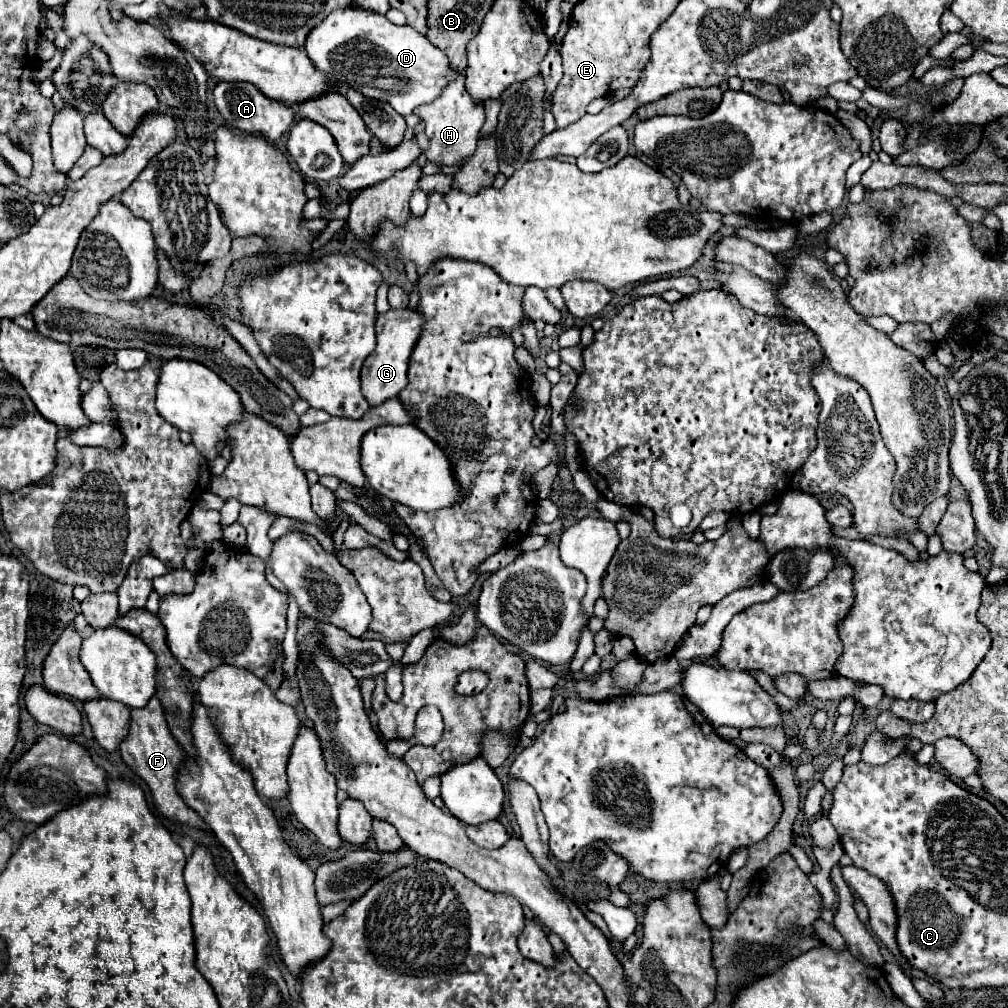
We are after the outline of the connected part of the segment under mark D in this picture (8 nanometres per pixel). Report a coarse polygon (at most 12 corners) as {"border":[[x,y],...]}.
{"border":[[343,8],[307,36],[317,70],[401,116],[457,70],[411,26]]}

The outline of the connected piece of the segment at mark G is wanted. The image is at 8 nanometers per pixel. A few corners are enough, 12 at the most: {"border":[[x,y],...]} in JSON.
{"border":[[417,310],[377,316],[377,348],[361,368],[363,396],[379,406],[407,386]]}

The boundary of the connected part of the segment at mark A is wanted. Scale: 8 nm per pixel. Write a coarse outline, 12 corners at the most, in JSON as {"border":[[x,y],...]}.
{"border":[[219,82],[215,106],[229,128],[277,140],[293,108],[249,82]]}

